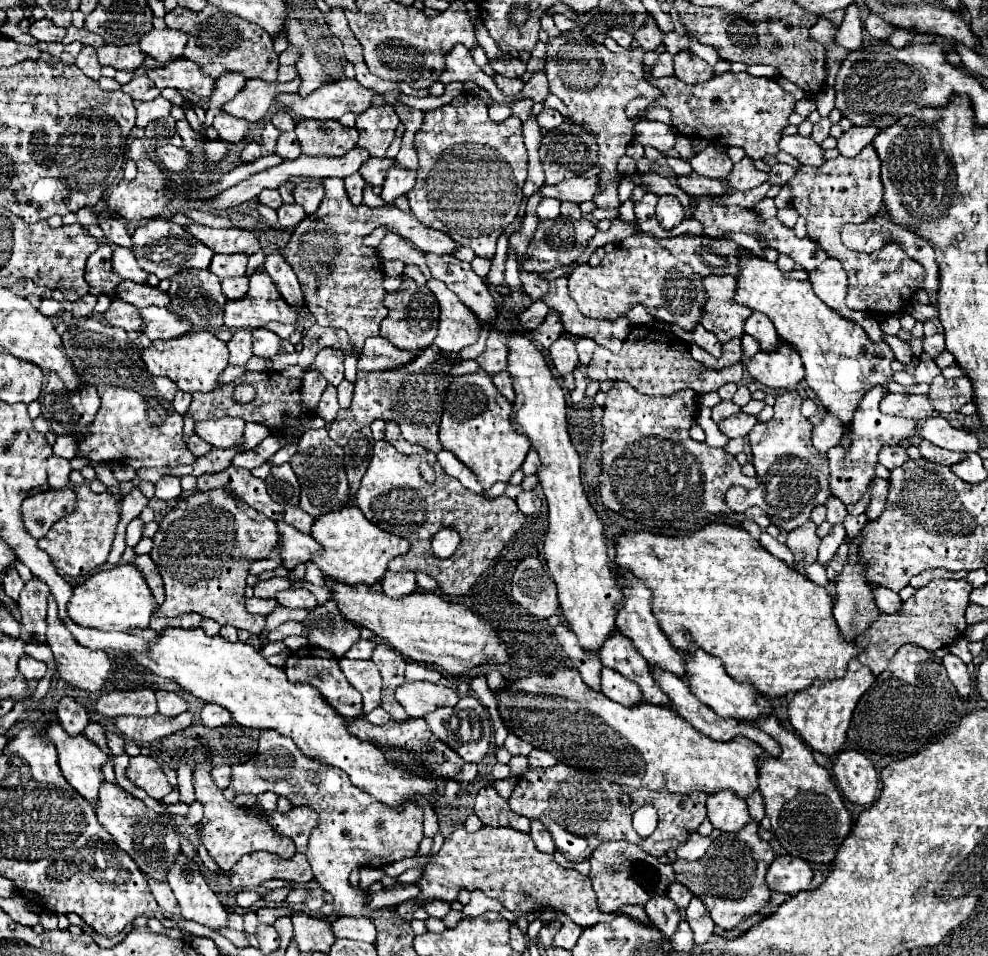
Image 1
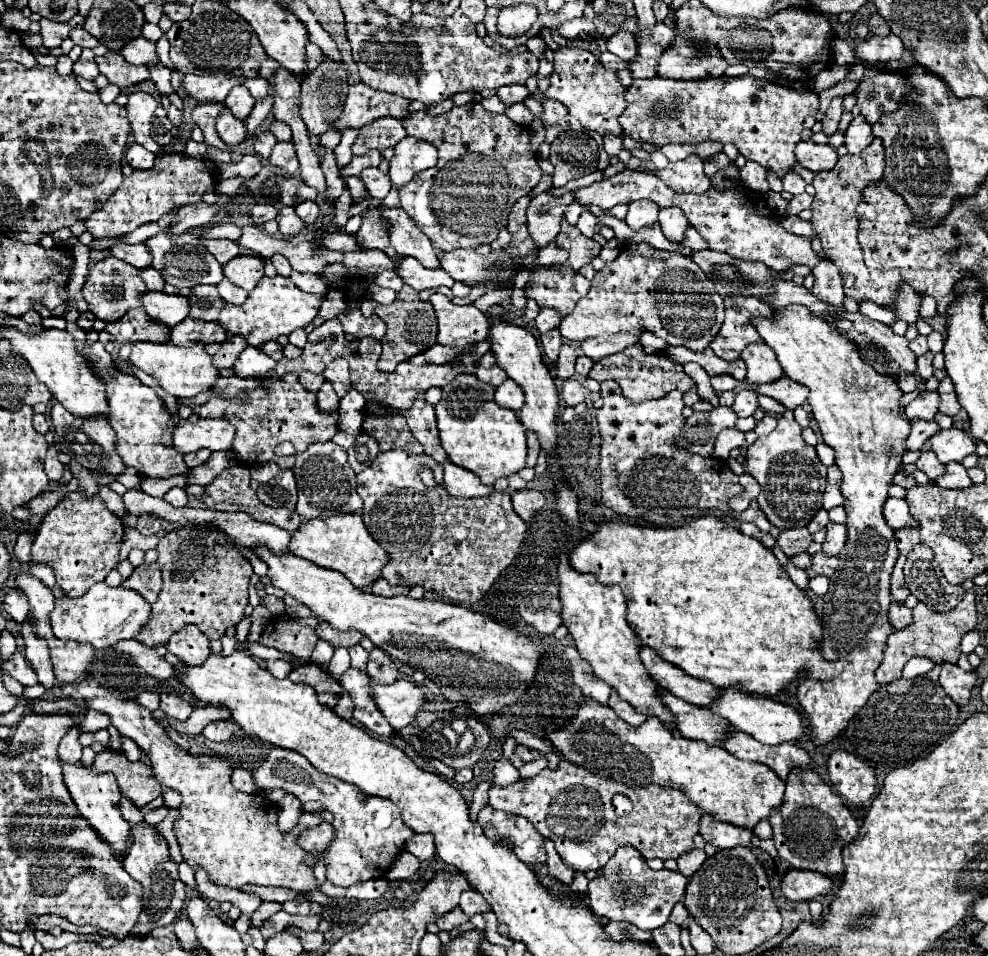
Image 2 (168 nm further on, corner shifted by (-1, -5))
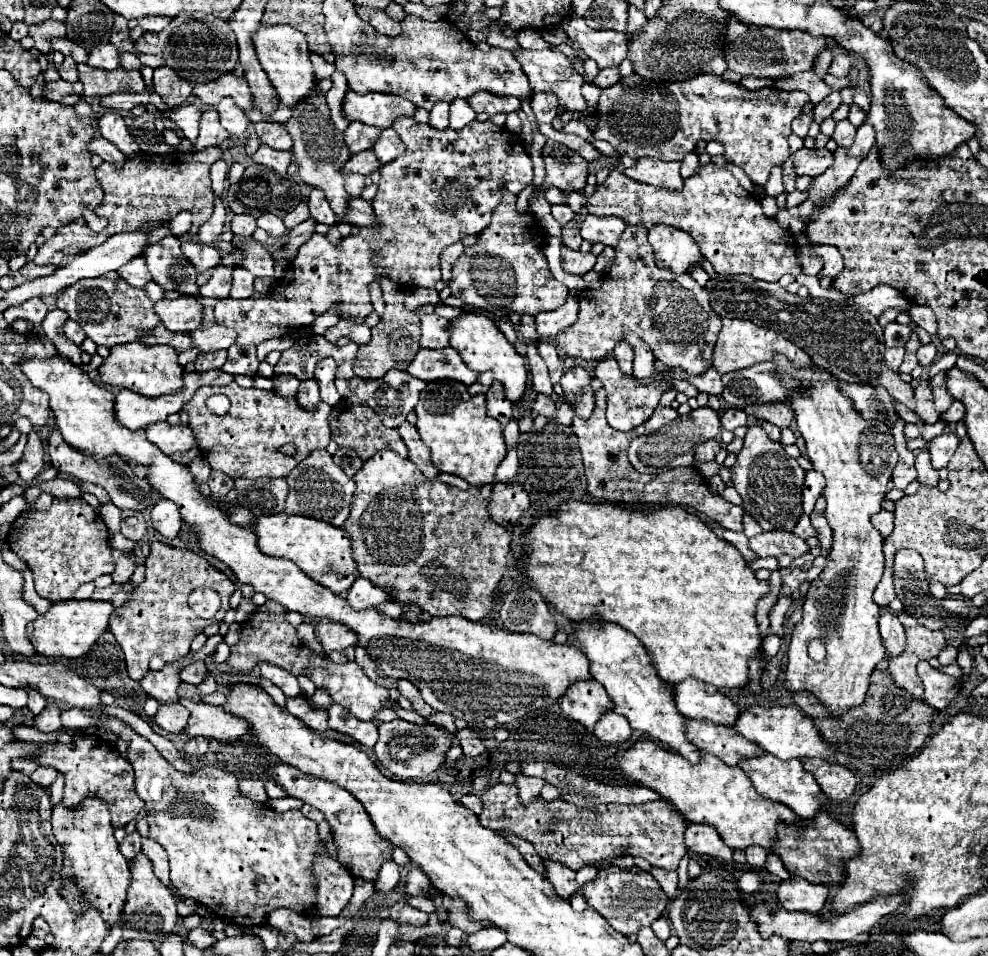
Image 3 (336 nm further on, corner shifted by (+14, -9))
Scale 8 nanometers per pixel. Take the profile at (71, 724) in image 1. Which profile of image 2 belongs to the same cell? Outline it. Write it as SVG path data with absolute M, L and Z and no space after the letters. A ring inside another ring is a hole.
M73 726L59 744L59 760L61 762L79 762L81 760L81 744L79 744L79 728Z

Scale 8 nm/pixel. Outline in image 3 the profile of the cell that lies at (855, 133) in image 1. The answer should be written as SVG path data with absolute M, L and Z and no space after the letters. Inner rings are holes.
M840 120L840 122L836 124L834 134L832 134L832 138L836 140L836 144L838 144L840 148L852 146L852 144L854 144L854 136L856 136L856 128L854 128L848 120Z

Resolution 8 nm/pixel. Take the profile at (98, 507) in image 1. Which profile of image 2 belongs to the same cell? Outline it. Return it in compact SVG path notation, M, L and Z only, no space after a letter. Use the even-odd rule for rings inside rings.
M71 492L45 514L39 530L35 530L31 560L49 564L55 570L57 586L65 596L83 596L93 584L103 582L107 574L117 568L123 530L121 518L111 514L99 496L83 498L79 492Z

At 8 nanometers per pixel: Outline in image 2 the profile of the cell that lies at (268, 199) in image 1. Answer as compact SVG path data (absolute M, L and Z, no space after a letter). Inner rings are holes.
M255 204L253 208L251 208L251 222L255 224L255 226L263 226L267 220L273 220L275 216L277 216L277 208L273 206L273 204Z

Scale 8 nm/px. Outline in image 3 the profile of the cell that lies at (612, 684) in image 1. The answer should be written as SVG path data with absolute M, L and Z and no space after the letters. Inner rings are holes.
M606 710L600 720L596 722L594 734L598 736L598 740L608 742L608 744L620 744L626 742L632 734L632 728L628 724L628 720L620 714L616 714L614 710Z

